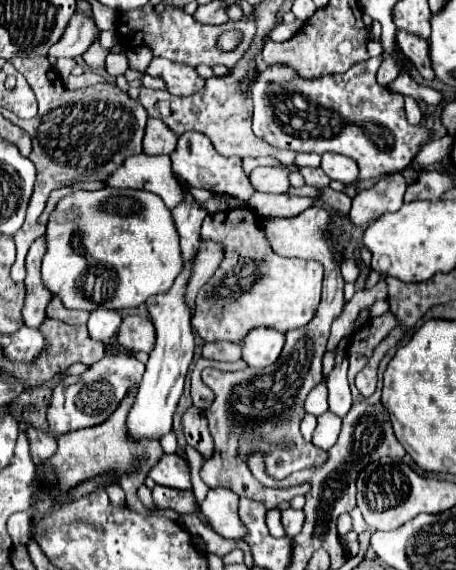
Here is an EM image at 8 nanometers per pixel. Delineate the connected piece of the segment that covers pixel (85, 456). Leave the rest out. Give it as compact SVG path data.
M133 387L127 397L119 403L119 407L115 409L115 413L103 423L103 425L97 425L95 429L79 429L75 433L67 433L67 435L59 435L57 437L57 443L59 443L59 449L55 453L55 457L49 457L49 461L37 465L37 477L41 477L41 471L43 467L53 467L57 479L59 479L59 487L61 489L69 489L69 487L75 487L95 475L107 475L107 473L113 473L119 481L119 485L123 487L125 495L127 495L127 505L135 511L139 511L141 514L154 514L154 515L166 515L169 519L177 521L179 515L171 509L165 510L149 510L143 507L143 503L137 499L137 489L145 483L149 471L153 469L153 465L159 463L161 455L163 455L163 447L159 443L159 439L133 439L129 433L127 433L127 415L135 403L135 393L137 393L137 387Z

